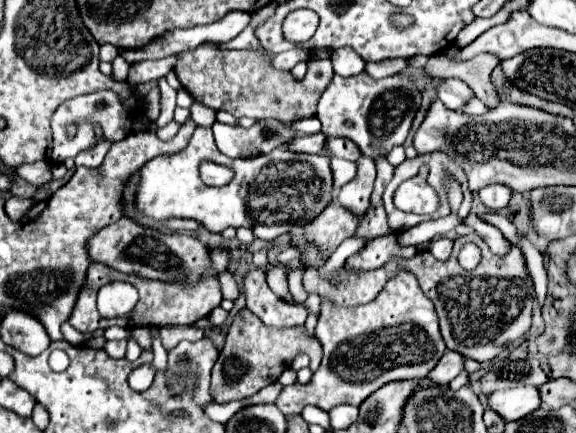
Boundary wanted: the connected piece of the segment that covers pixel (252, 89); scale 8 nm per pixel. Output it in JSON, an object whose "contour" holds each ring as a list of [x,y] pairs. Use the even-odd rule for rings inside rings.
{"contour":[[[205,42],[189,52],[181,52],[175,70],[179,82],[195,100],[215,110],[225,110],[235,118],[273,118],[279,122],[293,122],[315,116],[317,102],[333,78],[329,58],[311,58],[305,78],[297,82],[289,72],[273,70],[271,56],[263,58],[261,52],[253,50],[217,50],[211,42]]]}

